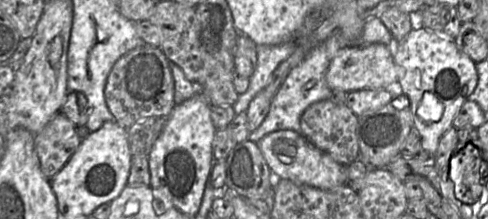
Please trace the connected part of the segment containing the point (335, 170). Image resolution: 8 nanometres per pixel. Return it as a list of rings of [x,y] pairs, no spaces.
[[[278,130],[265,135],[256,144],[276,177],[322,190],[332,190],[347,184],[345,166],[315,147],[300,133]]]

